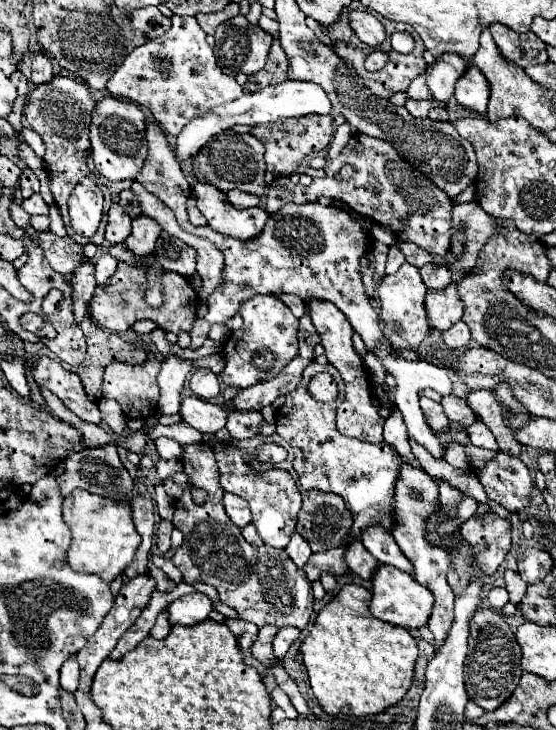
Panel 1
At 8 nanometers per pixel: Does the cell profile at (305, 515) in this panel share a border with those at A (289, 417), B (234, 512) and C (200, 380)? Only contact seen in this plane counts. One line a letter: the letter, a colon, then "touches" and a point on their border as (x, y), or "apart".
A: touches (344, 505)
B: apart
C: apart

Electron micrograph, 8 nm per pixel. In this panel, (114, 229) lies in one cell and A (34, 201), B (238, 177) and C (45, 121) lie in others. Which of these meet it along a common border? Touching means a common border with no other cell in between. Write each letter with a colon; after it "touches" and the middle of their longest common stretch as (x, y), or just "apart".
A: apart
B: apart
C: touches (108, 211)

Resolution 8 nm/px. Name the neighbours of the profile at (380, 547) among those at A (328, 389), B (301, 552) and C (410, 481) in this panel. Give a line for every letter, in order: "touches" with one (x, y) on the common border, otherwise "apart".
A: apart
B: apart
C: touches (404, 555)

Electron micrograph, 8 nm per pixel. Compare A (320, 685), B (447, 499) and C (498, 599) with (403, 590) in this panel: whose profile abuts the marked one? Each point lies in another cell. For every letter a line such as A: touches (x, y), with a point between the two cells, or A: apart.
A: touches (382, 619)
B: apart
C: apart

